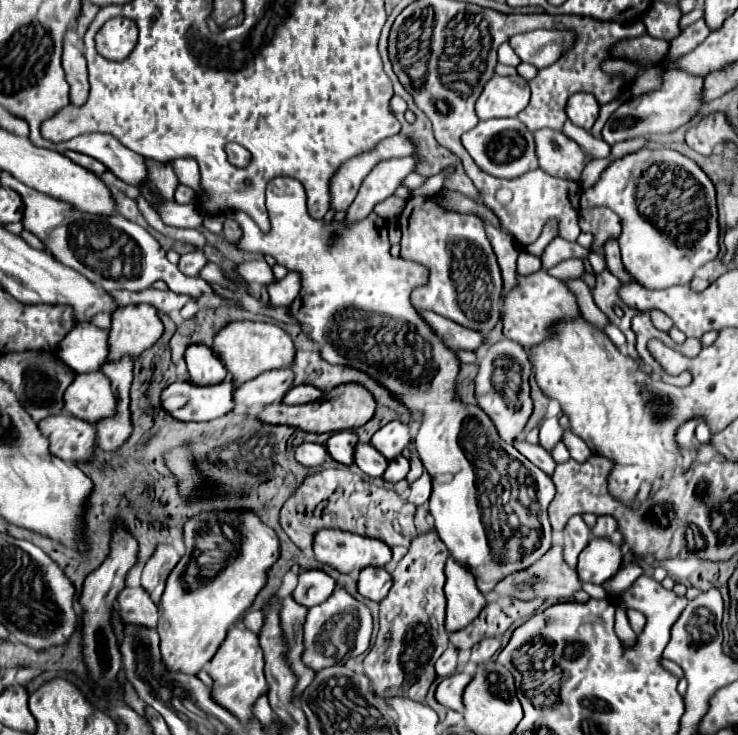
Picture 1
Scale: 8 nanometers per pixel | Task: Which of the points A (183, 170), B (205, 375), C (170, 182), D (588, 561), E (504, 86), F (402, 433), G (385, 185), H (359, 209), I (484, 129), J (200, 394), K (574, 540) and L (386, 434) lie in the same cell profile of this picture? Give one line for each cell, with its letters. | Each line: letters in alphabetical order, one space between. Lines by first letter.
A
B
C
D
E
F L
G H
I
J
K

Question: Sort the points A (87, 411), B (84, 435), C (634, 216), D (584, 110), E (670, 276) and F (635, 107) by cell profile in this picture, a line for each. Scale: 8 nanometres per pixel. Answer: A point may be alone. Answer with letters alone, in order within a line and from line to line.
A
B
C E
D
F

